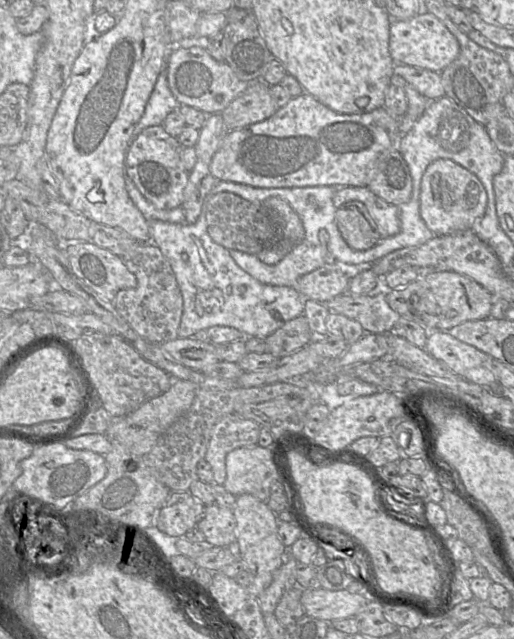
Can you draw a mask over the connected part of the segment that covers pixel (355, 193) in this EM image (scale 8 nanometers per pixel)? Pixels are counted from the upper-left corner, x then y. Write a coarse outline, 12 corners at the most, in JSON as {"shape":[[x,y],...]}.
{"shape":[[367,186],[340,187],[335,208],[362,202],[381,238],[399,233],[398,206]]}

